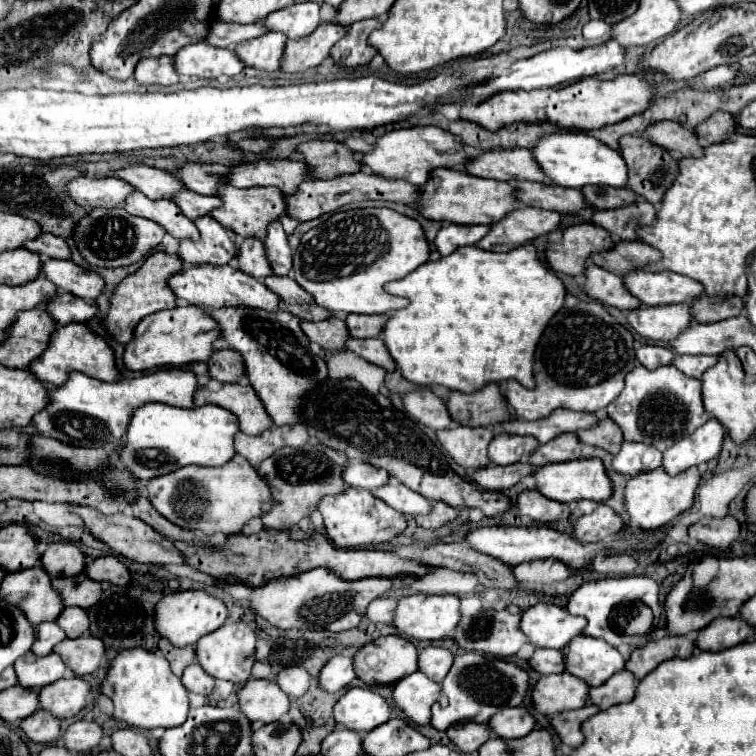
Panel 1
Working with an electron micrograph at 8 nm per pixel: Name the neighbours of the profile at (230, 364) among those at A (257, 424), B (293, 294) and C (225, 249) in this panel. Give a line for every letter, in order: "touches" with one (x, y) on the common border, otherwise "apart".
A: touches (232, 382)
B: apart
C: apart

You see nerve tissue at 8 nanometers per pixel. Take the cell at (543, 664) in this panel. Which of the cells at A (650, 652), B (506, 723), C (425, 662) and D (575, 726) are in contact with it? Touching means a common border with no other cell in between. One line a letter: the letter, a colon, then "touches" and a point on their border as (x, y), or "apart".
A: apart
B: apart
C: apart
D: apart

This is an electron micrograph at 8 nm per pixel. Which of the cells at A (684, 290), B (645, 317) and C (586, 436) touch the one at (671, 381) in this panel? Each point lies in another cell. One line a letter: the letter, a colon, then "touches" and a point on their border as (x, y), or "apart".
A: apart
B: apart
C: touches (616, 424)

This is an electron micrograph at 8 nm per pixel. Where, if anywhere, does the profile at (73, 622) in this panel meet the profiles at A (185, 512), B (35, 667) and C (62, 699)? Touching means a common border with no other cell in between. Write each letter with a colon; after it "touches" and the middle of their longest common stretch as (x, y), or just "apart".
A: apart
B: apart
C: apart

